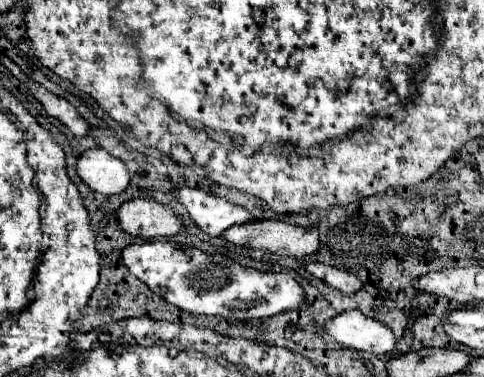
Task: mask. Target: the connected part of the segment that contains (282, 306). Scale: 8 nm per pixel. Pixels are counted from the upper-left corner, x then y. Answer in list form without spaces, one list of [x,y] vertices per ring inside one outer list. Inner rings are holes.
[[[168,240],[132,244],[124,248],[122,260],[126,268],[154,294],[192,314],[250,320],[270,318],[280,312],[300,310],[302,306],[306,306],[306,292],[292,276],[246,268],[222,254],[206,254],[198,248],[186,252],[178,244]]]

